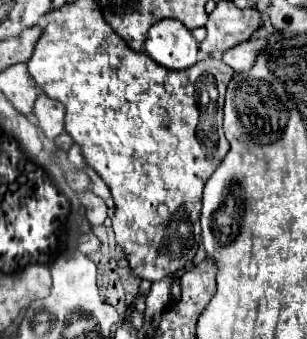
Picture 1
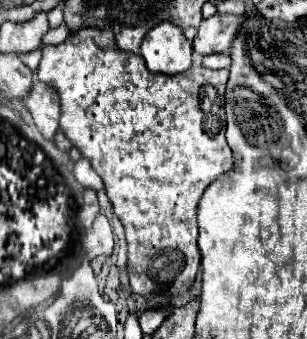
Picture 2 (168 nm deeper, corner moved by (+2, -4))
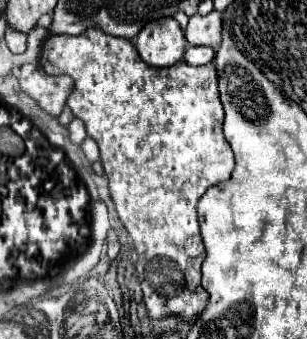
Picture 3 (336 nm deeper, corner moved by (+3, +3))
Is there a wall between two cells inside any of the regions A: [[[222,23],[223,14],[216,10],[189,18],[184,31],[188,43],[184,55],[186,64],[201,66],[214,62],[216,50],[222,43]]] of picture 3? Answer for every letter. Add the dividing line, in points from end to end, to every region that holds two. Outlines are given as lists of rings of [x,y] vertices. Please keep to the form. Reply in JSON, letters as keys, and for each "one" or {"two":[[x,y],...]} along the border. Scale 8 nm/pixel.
{"A":{"two":[[188,46],[208,45],[215,50]]}}

